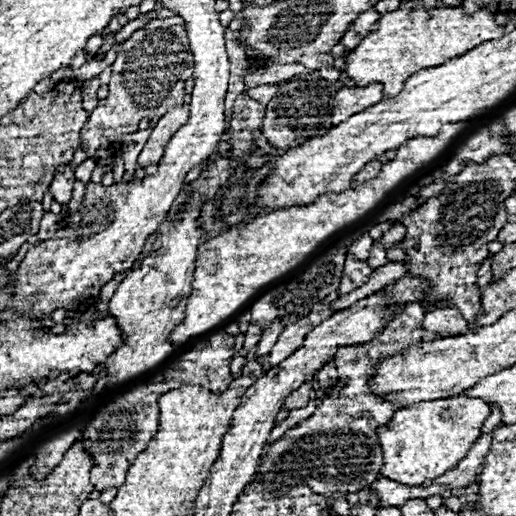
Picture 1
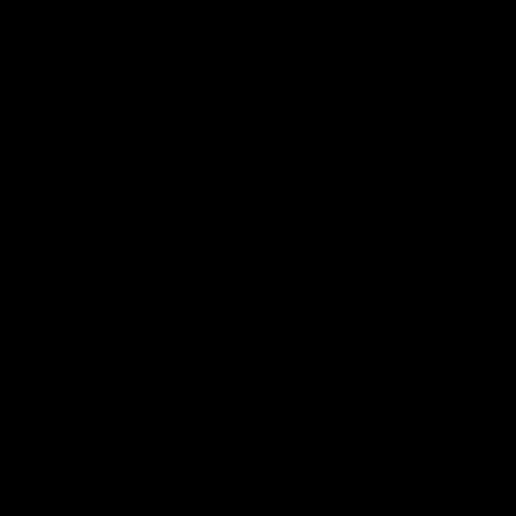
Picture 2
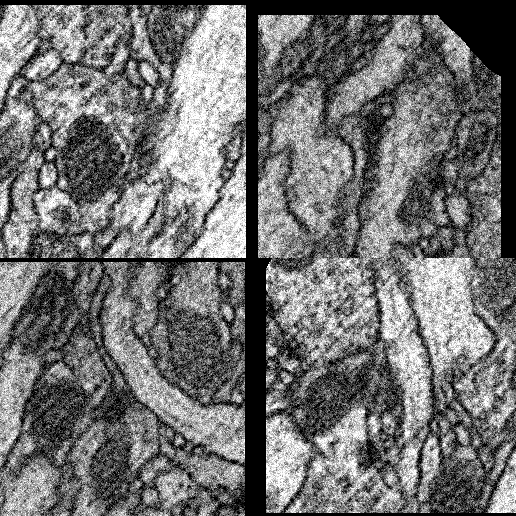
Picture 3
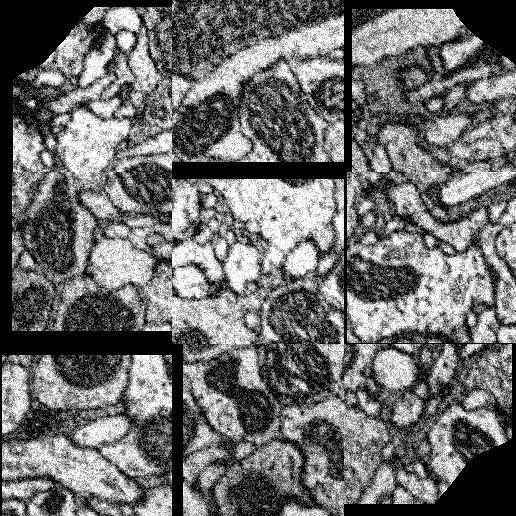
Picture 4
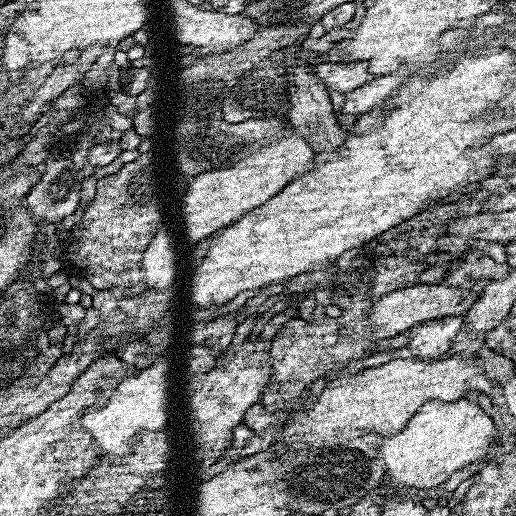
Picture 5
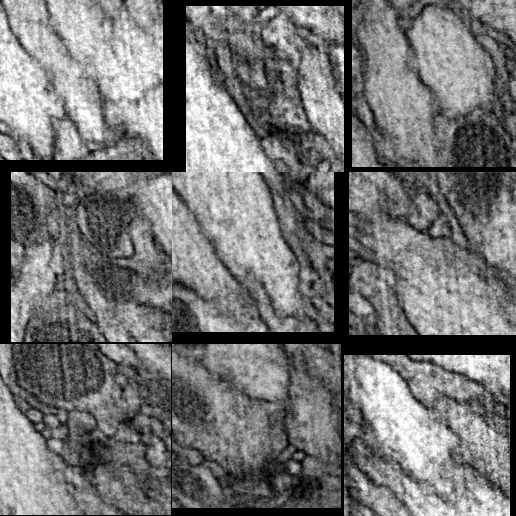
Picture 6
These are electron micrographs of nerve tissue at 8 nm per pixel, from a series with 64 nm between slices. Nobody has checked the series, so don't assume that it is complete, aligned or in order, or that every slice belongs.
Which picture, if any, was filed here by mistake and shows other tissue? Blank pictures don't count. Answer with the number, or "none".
4

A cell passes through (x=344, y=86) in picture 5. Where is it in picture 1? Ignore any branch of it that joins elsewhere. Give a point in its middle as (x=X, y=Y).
(x=350, y=100)

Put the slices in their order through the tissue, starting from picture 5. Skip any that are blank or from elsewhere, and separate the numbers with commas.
5, 6, 1, 3

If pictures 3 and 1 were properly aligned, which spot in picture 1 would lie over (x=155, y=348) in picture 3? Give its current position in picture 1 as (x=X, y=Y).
(x=183, y=93)

